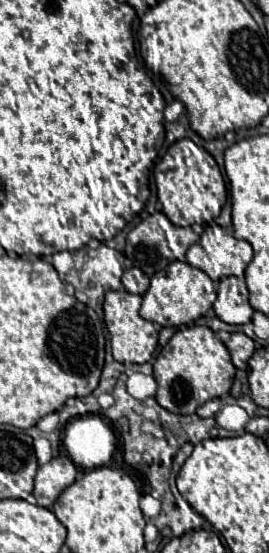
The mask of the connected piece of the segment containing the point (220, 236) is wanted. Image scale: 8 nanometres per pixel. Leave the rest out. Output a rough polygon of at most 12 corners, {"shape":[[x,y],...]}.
{"shape":[[208,223],[186,251],[214,283],[244,279],[252,245]]}

